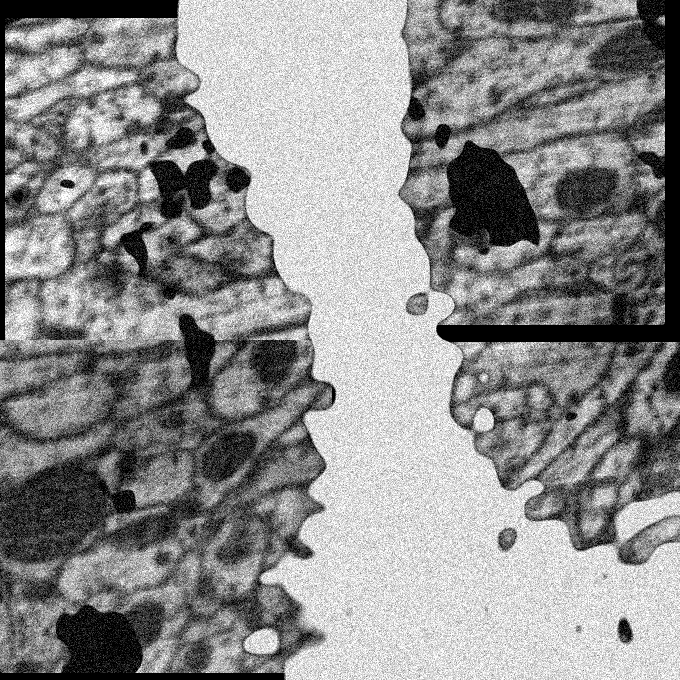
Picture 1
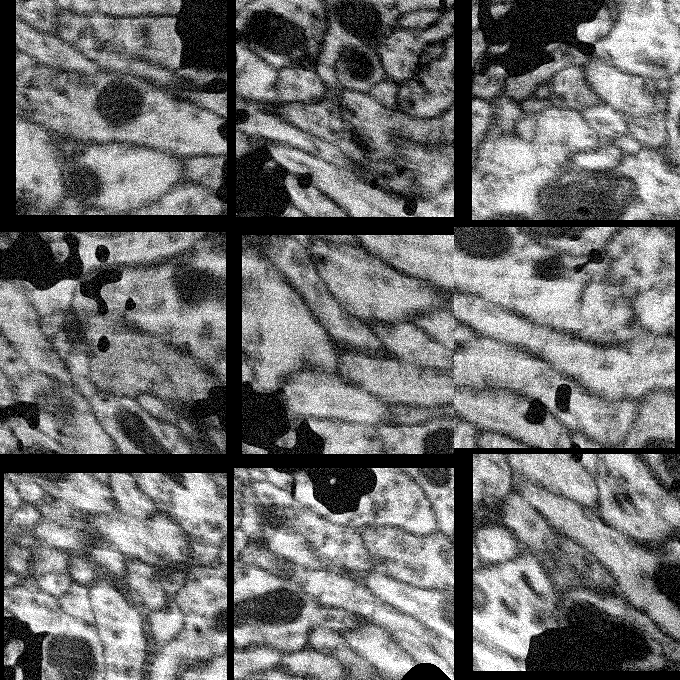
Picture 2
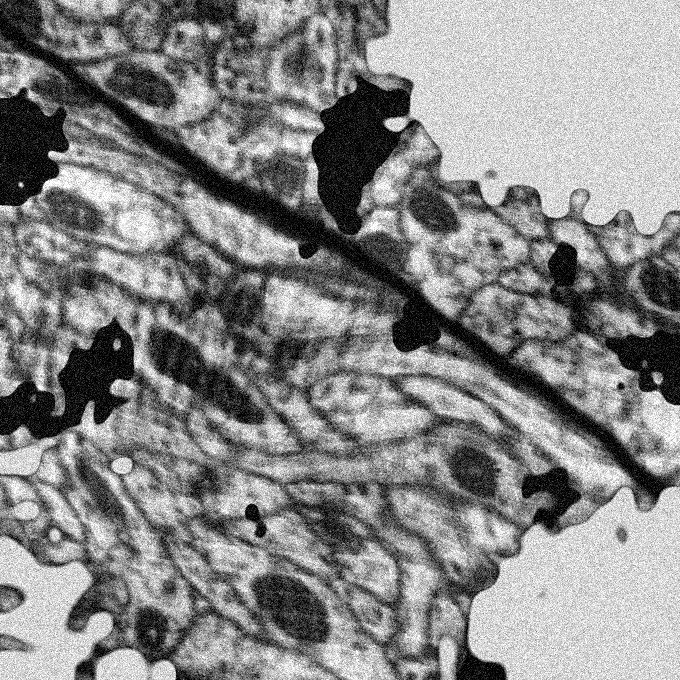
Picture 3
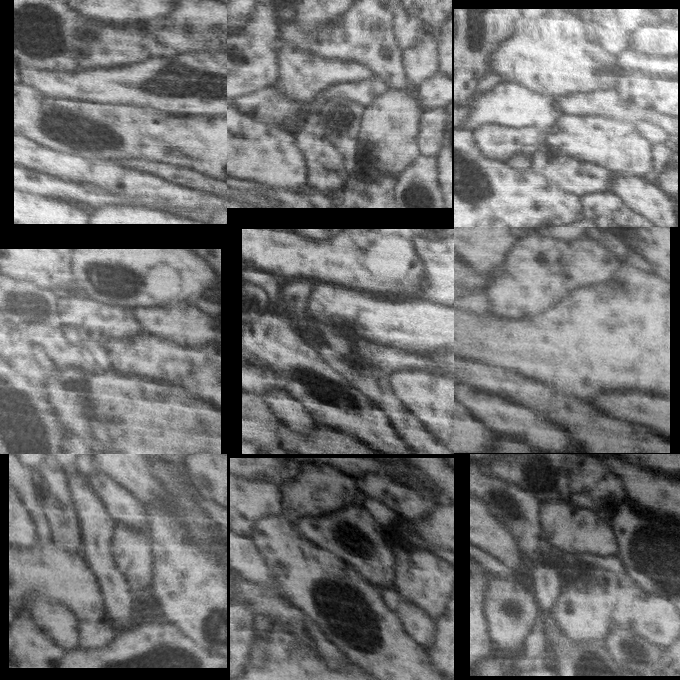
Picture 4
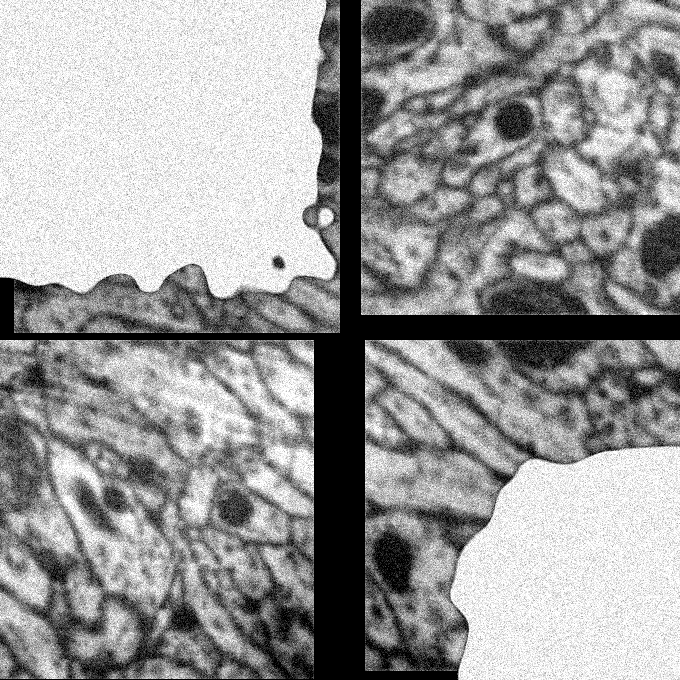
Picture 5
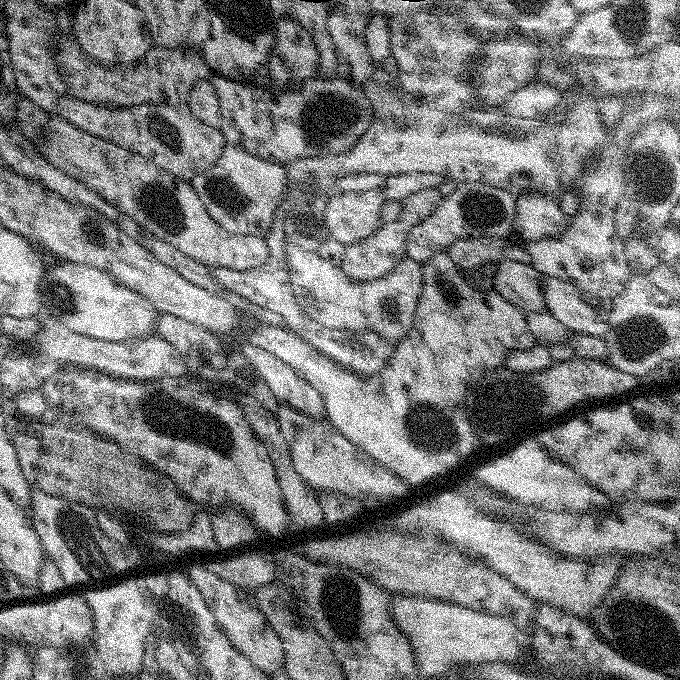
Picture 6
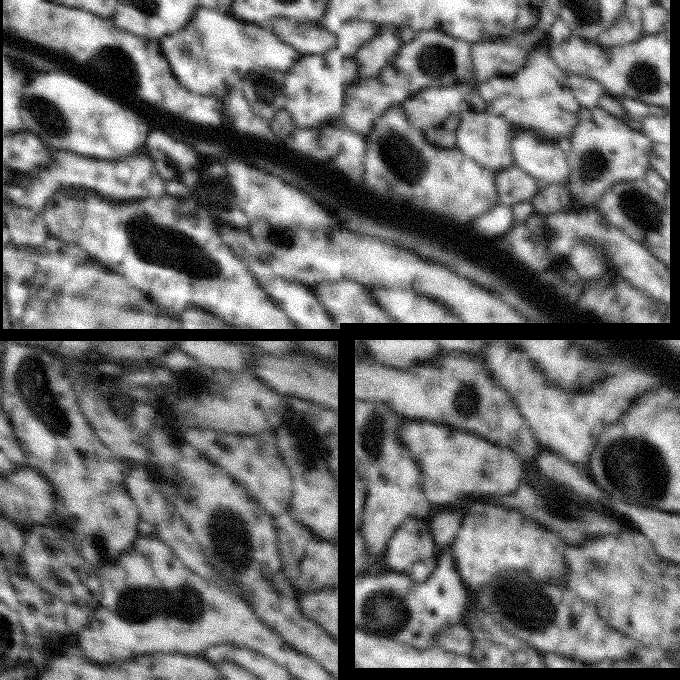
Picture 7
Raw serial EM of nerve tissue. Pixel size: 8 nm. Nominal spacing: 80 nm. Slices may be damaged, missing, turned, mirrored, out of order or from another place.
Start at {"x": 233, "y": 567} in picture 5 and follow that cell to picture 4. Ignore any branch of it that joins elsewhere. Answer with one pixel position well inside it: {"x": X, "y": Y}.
{"x": 353, "y": 534}

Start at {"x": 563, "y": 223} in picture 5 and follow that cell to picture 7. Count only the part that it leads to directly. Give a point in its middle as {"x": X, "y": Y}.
{"x": 513, "y": 186}

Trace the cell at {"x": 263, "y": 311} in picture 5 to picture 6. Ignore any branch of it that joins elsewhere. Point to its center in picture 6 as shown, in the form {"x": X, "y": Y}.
{"x": 291, "y": 387}

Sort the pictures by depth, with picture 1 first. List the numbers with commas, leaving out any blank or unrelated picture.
1, 4, 3, 7, 6, 2, 5

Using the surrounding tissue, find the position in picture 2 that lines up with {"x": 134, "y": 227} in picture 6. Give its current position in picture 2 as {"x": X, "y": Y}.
{"x": 167, "y": 84}

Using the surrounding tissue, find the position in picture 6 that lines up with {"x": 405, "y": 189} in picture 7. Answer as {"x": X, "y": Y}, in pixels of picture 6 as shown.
{"x": 451, "y": 313}

